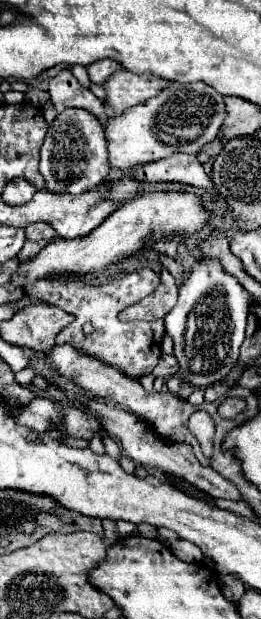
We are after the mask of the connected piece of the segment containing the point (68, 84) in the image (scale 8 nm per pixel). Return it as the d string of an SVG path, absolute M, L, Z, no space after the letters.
M62 69L56 77L50 79L48 93L58 113L62 113L68 107L78 107L78 109L86 109L92 115L96 115L104 127L110 121L104 109L104 101L98 99L90 89L82 87L70 69Z

